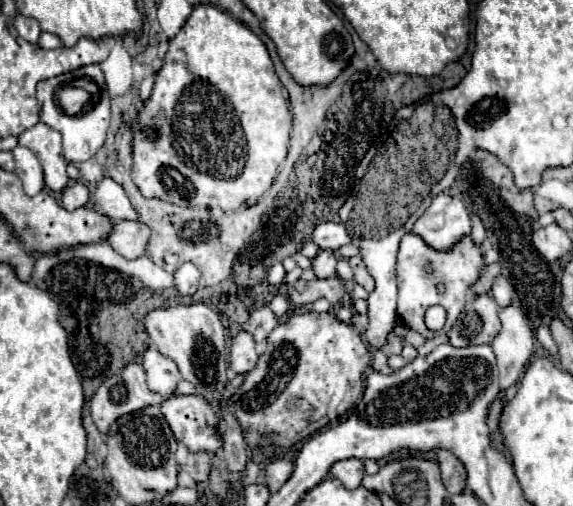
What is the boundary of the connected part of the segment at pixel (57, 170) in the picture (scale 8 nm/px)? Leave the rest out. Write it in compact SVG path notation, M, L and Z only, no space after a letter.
M38 123L30 129L26 129L18 137L18 141L22 147L28 147L38 155L42 169L44 169L46 185L52 191L62 191L68 185L70 177L66 173L68 163L60 151L60 135L54 129L46 127L44 123Z

